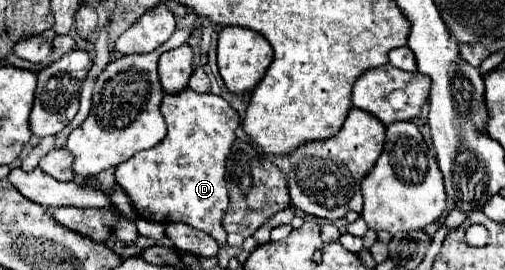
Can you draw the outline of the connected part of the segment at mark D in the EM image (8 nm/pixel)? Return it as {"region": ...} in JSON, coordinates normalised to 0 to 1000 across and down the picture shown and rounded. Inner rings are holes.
{"region":[[[374,322],[347,359],[327,352],[319,419],[331,448],[327,515],[303,552],[279,559],[232,611],[228,663],[259,730],[279,811],[323,833],[366,826],[446,907],[450,856],[438,841],[438,811],[453,767],[446,596],[465,522],[473,426],[442,359],[422,344],[394,352]]]}

